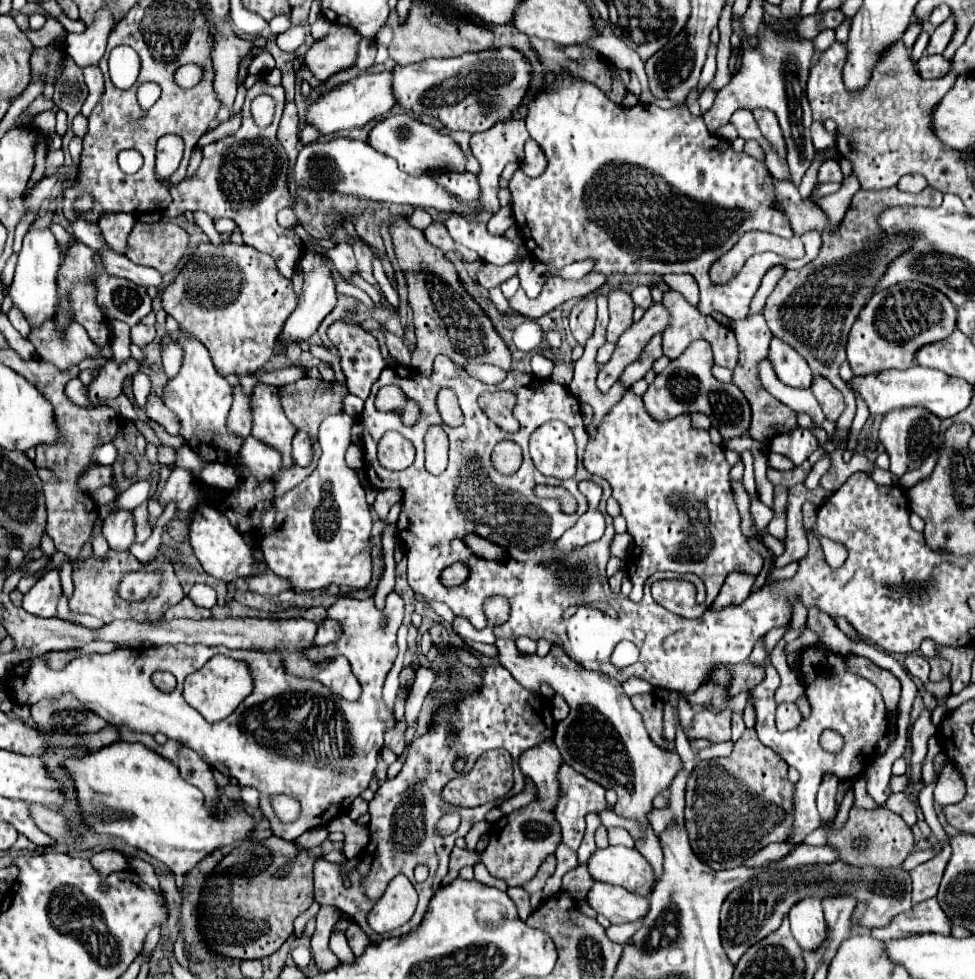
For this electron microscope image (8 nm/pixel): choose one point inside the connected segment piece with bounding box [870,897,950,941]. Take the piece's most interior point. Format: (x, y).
(926, 917)

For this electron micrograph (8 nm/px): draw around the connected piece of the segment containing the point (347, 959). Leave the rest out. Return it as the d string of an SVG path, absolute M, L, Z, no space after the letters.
M332 931L332 935L330 935L330 949L332 949L332 953L342 963L352 963L354 961L354 953L348 947L348 941L344 937L344 931Z

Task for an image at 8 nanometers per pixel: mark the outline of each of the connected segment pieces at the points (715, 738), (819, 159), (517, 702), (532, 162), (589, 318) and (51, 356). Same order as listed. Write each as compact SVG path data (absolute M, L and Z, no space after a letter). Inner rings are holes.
M725 709L720 715L714 713L696 713L692 719L692 727L684 729L688 741L696 741L696 739L706 739L710 743L722 743L730 739L730 724L732 719L732 711Z
M816 155L816 157L811 163L811 166L802 178L798 190L803 198L806 199L810 197L811 191L818 182L818 170L822 163L824 163L824 157L822 157L822 155Z
M486 665L482 669L482 687L476 693L468 693L466 697L454 699L454 707L458 707L458 723L450 723L446 719L446 707L442 707L440 717L432 723L422 737L416 737L408 745L408 753L404 759L402 771L386 779L380 789L376 791L374 799L370 801L370 843L360 855L360 865L350 873L352 887L342 885L340 865L328 863L324 859L316 859L314 863L314 899L320 903L336 903L336 907L342 907L346 915L350 915L362 929L368 931L372 943L382 941L384 937L398 937L402 933L408 933L410 929L416 929L426 913L428 901L440 887L440 881L448 873L448 859L454 847L454 841L458 837L464 837L470 827L476 821L482 821L484 815L496 807L496 803L486 803L474 809L456 807L442 799L442 787L456 777L454 771L454 759L466 759L466 767L462 771L470 771L474 761L490 749L506 749L510 751L513 760L514 787L506 795L517 795L524 789L524 774L520 771L520 755L532 747L536 747L542 741L552 741L554 737L554 717L552 717L552 703L550 699L526 691L512 675L500 665ZM458 811L462 815L460 829L448 837L438 837L434 833L436 821L448 813ZM366 861L370 861L370 867L366 867ZM416 865L428 865L428 879L424 883L414 881L414 867ZM364 875L364 883L362 883ZM398 875L406 875L414 889L418 891L418 907L412 915L412 921L406 923L400 929L388 931L384 935L378 935L372 931L366 923L366 915L372 911L376 901L384 895L386 885Z
M528 139L526 141L526 157L522 161L522 171L528 177L538 177L538 175L542 175L544 169L546 169L544 153L540 151L538 143L534 143L534 139Z
M586 295L570 311L570 331L580 345L584 345L588 337L592 337L594 321L596 321L596 297Z
M50 319L50 323L42 323L38 331L30 331L28 341L34 345L40 359L60 369L74 365L74 359L100 355L100 349L88 339L88 333L78 323L70 323L70 327L66 327L66 339L62 339L62 335L54 331L54 319Z

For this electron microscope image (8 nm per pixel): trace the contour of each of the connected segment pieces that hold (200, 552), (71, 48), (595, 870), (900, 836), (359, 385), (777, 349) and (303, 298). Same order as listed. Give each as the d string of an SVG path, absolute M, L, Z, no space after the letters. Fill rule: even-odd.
M204 505L196 511L196 515L190 523L190 545L194 549L194 555L202 563L204 571L224 583L252 577L256 573L266 571L266 567L268 567L268 563L264 559L254 559L254 547L250 547L242 539L242 535L230 525L230 521L210 505Z
M102 7L94 13L92 25L86 25L86 29L80 35L68 35L64 41L66 55L70 55L78 67L86 65L98 65L100 57L104 55L108 35L116 27L116 19L110 13L108 7Z
M622 845L596 849L588 861L588 869L596 881L620 885L642 897L648 897L656 883L650 863L636 849Z
M852 807L848 821L838 831L828 831L828 843L840 851L840 859L850 865L874 865L874 867L898 867L910 855L914 847L914 836L911 828L896 813L886 811L884 807L860 809ZM854 839L864 839L864 849L854 849Z
M340 321L340 323L334 323L330 329L328 329L328 337L332 339L332 343L338 347L340 351L340 357L342 357L342 369L344 369L344 375L346 375L346 385L348 385L348 391L360 399L368 399L370 395L370 387L378 381L378 375L382 373L382 369L386 367L384 363L384 357L380 355L380 349L378 349L378 343L376 339L364 331L362 327L354 325L354 323L346 323L346 321Z
M772 337L768 359L774 367L776 377L782 383L790 387L800 387L800 389L810 387L814 373L810 371L806 359L802 359L802 355L798 355L788 343L782 343L782 339Z
M304 253L302 261L300 261L300 271L304 273L304 287L302 287L302 293L300 293L298 307L288 317L288 321L284 323L284 329L282 329L284 347L290 341L304 341L312 333L316 333L316 329L320 327L320 323L324 321L324 317L336 305L336 289L334 289L336 283L334 283L334 277L332 277L332 265L330 265L330 261L328 261L326 255L320 255L320 253Z

